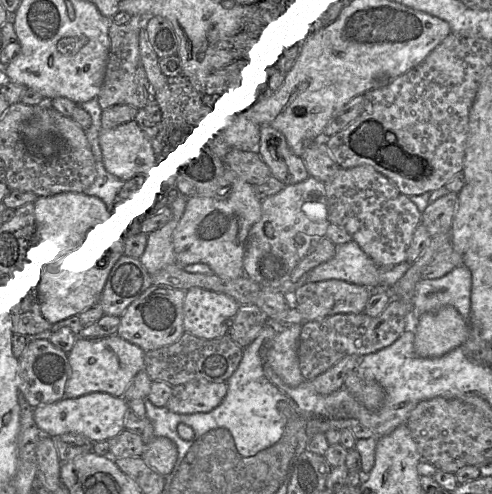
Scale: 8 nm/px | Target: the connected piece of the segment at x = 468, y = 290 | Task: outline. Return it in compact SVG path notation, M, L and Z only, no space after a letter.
M460 265L437 279L420 279L413 293L413 312L417 321L426 312L453 306L467 319L471 317L472 273Z

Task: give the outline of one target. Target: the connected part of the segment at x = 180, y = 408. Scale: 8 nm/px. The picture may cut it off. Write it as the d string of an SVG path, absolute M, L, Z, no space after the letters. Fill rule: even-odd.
M190 381L172 387L166 408L177 414L207 413L222 402L226 393L226 382Z

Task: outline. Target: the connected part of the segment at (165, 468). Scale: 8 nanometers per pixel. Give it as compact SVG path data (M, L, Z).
M154 436L145 444L142 458L154 471L166 477L174 468L178 451L175 443L167 437Z

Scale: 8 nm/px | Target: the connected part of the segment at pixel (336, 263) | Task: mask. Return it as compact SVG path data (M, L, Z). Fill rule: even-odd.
M350 241L336 245L336 252L333 258L324 262L314 269L306 272L299 283L318 282L329 279L344 280L349 283L363 285L369 289L391 288L410 267L407 261L396 265L379 265L374 262L355 242Z

